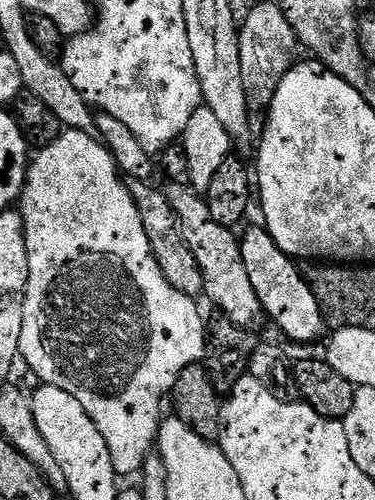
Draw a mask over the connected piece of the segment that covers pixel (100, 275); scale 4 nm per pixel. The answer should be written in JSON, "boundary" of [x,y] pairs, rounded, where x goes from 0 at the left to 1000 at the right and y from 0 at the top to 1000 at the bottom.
{"boundary":[[[179,256],[155,270],[149,284],[120,290],[104,304],[112,306],[93,320],[88,314],[77,322],[69,374],[61,376],[53,394],[53,422],[75,500],[75,572],[64,596],[64,636],[48,700],[56,718],[69,718],[72,732],[104,752],[112,768],[136,768],[160,780],[181,780],[181,788],[192,788],[192,796],[203,796],[203,804],[224,812],[245,844],[256,844],[267,868],[277,868],[277,884],[288,884],[307,944],[317,954],[336,956],[355,944],[357,950],[376,946],[379,926],[413,894],[427,842],[437,832],[432,792],[451,794],[461,786],[469,764],[493,736],[547,722],[555,648],[547,638],[539,642],[539,624],[528,618],[531,602],[515,592],[480,588],[480,580],[469,580],[453,570],[448,556],[437,556],[405,492],[395,484],[395,468],[384,460],[368,408],[344,380],[339,362],[320,350],[315,326],[283,298],[280,286],[229,264]]]}

